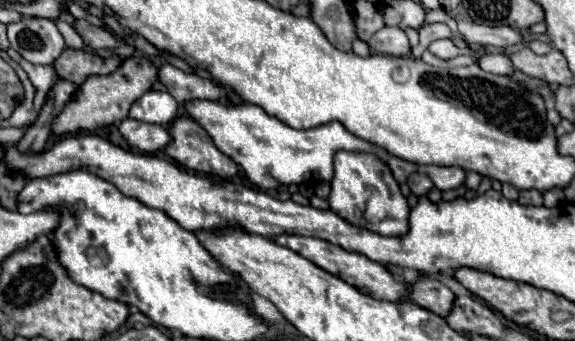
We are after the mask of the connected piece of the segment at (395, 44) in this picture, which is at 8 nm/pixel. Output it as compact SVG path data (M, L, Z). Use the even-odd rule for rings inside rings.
M382 28L370 40L368 46L374 54L390 54L390 56L406 56L410 54L410 44L400 28Z

